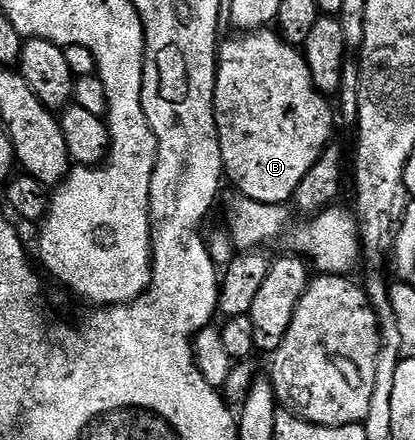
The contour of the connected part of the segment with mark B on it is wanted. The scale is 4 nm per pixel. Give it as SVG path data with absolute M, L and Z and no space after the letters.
M268 27L266 29L256 29L254 31L244 32L242 35L235 35L232 41L224 40L222 44L218 46L217 49L217 68L215 70L215 122L217 123L217 135L219 136L219 142L221 143L221 159L223 160L223 171L228 182L231 181L238 192L244 193L249 199L254 201L260 201L266 205L283 205L284 203L290 202L294 198L295 192L297 191L297 183L301 183L301 179L305 179L305 174L308 173L309 167L313 167L313 163L317 163L317 159L323 152L327 150L327 146L332 144L333 137L331 137L331 132L335 129L335 117L337 121L337 113L331 105L328 98L320 91L320 89L313 83L313 75L309 75L309 67L307 66L307 60L304 59L302 52L296 46L290 45L288 41L284 41L282 37L279 36L278 32L274 28Z

